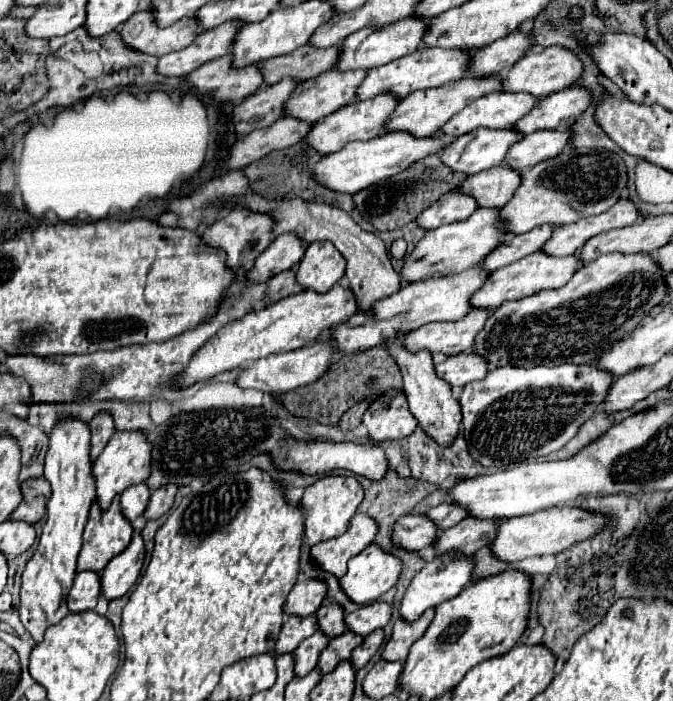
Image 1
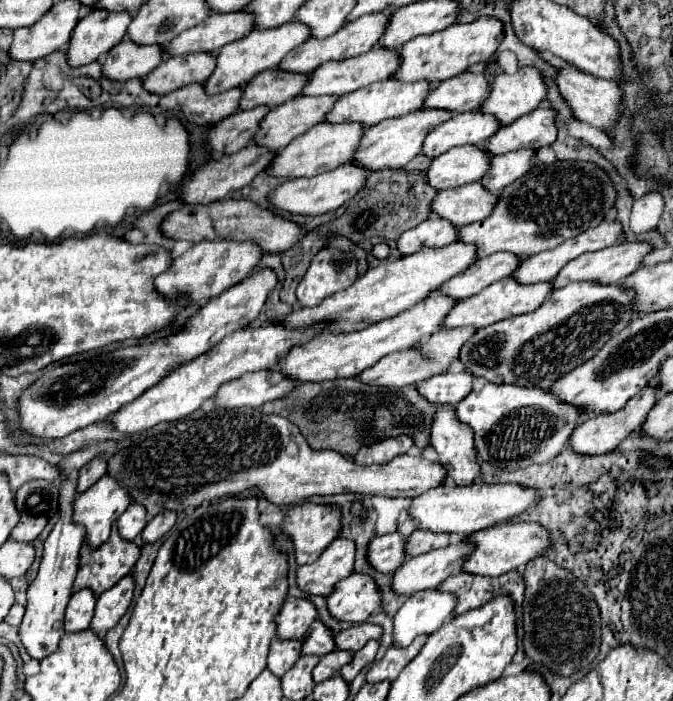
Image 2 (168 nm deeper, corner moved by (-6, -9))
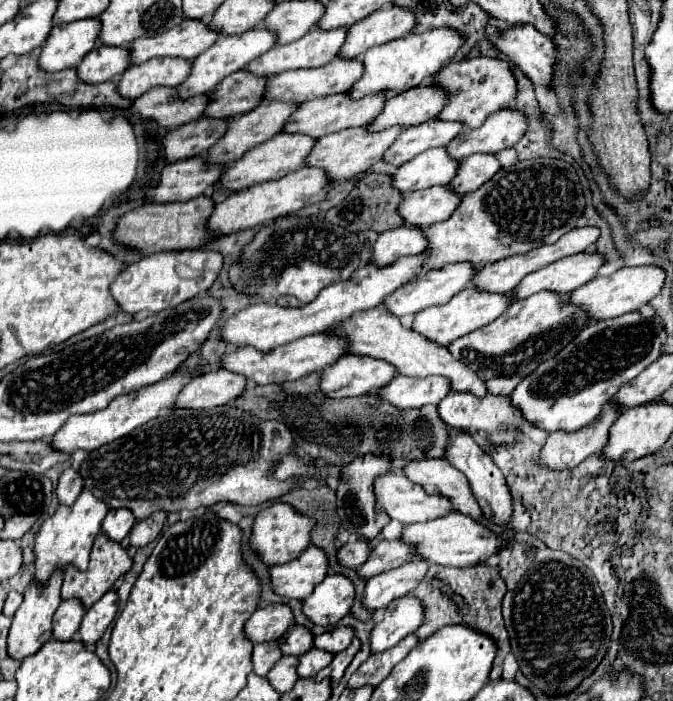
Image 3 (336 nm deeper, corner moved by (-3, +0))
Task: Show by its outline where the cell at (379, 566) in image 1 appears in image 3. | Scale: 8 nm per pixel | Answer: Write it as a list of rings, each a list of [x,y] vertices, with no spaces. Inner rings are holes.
[[[334,573],[316,585],[316,591],[304,599],[302,609],[316,625],[336,625],[336,621],[350,613],[354,597],[354,583],[346,575]]]

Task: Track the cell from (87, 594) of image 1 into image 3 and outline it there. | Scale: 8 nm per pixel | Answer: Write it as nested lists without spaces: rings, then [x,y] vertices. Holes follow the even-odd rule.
[[[64,599],[54,613],[54,627],[52,633],[56,639],[68,641],[76,635],[86,609],[80,605],[80,599]]]

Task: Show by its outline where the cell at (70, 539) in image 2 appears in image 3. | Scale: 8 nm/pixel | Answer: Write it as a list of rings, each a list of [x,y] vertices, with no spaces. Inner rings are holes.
[[[56,567],[50,575],[50,579],[46,583],[36,583],[32,581],[24,593],[24,601],[18,607],[12,627],[10,627],[10,635],[8,635],[8,655],[14,659],[24,659],[28,655],[34,655],[46,641],[52,639],[52,615],[58,609],[62,597],[60,597],[60,587],[62,587],[62,569]]]

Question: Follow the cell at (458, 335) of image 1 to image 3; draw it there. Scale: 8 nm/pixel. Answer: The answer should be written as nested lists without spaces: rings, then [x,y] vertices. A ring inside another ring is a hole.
[[[344,355],[322,371],[322,391],[332,397],[356,397],[378,391],[396,377],[396,367],[384,359],[366,355]]]

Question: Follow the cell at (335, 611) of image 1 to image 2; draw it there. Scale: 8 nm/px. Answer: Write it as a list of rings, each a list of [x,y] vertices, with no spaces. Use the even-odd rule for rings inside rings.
[[[315,620],[309,628],[309,634],[303,638],[303,648],[301,654],[311,654],[311,656],[325,656],[335,650],[333,642],[333,632],[325,628],[319,620]]]

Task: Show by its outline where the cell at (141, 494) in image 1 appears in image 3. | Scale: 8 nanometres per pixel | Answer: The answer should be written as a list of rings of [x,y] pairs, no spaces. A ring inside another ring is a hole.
[[[110,509],[104,523],[102,523],[102,531],[110,535],[110,539],[114,541],[124,541],[124,537],[132,531],[136,519],[132,517],[130,509]]]

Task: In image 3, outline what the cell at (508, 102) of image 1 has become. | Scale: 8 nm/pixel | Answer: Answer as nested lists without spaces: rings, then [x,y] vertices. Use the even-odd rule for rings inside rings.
[[[430,119],[426,123],[408,127],[404,135],[400,135],[396,143],[386,151],[384,159],[392,165],[402,165],[426,149],[446,147],[462,129],[464,129],[464,123],[442,121],[442,119]]]

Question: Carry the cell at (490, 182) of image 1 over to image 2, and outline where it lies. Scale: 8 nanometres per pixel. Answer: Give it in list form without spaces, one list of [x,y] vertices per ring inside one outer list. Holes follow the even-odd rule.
[[[473,182],[461,188],[437,192],[435,200],[431,202],[431,210],[437,218],[449,220],[461,228],[465,224],[485,220],[491,214],[491,208],[495,208],[495,202],[495,194],[485,190],[479,182]]]

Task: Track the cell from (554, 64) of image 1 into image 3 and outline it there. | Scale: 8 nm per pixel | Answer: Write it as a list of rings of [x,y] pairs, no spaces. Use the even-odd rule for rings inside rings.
[[[476,57],[476,59],[464,59],[460,63],[450,63],[450,67],[444,67],[444,71],[436,75],[434,81],[450,93],[450,103],[448,107],[444,107],[444,111],[440,111],[438,119],[462,121],[470,129],[480,127],[488,115],[506,109],[510,101],[514,101],[518,95],[518,81],[510,71],[508,61],[504,59]]]

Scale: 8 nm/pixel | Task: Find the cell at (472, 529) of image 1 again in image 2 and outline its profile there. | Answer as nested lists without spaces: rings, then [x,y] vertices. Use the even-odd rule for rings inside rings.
[[[461,540],[447,548],[405,560],[391,578],[391,590],[397,596],[411,596],[421,590],[437,588],[447,576],[461,572],[463,560],[467,560],[471,548],[467,540]]]

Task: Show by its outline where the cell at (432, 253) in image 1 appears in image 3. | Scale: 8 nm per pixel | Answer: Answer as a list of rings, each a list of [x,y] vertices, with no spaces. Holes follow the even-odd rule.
[[[418,253],[412,257],[400,257],[390,265],[378,267],[374,263],[360,265],[350,279],[334,283],[324,287],[318,297],[302,307],[280,307],[272,303],[252,303],[250,307],[242,309],[234,317],[230,317],[222,327],[222,339],[228,343],[234,343],[238,347],[252,345],[260,351],[268,351],[274,347],[280,347],[284,343],[292,343],[296,339],[314,335],[314,333],[326,333],[332,327],[338,327],[340,323],[348,321],[354,313],[368,311],[372,307],[378,307],[384,303],[384,297],[394,293],[398,287],[410,283],[418,271],[422,271],[424,261],[428,253]]]

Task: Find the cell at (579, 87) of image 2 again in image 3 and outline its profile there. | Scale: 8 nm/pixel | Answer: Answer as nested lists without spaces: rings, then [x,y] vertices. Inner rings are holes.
[[[510,27],[508,31],[502,31],[496,47],[508,55],[508,59],[514,61],[534,85],[546,89],[552,87],[560,59],[558,47],[548,35],[536,31],[534,27]]]

